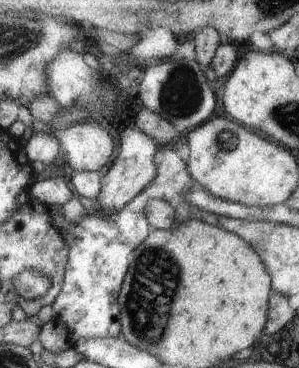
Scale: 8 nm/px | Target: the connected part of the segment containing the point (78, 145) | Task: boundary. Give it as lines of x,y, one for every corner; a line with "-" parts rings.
74,123
50,133
59,140
64,161
75,172
101,170
115,150
113,137
97,123

